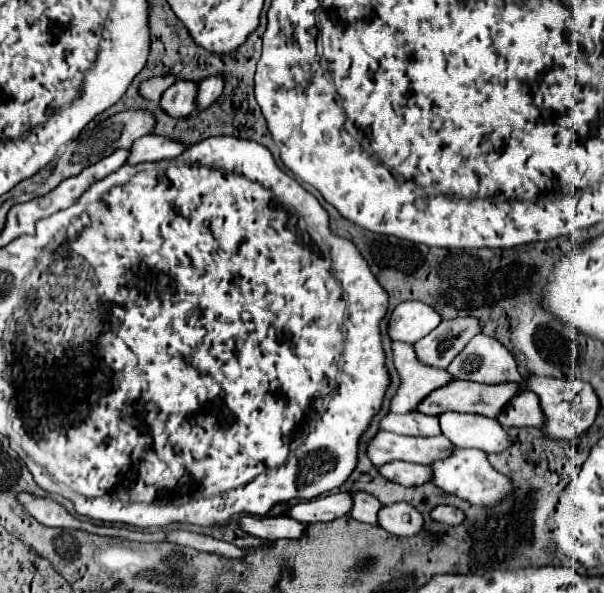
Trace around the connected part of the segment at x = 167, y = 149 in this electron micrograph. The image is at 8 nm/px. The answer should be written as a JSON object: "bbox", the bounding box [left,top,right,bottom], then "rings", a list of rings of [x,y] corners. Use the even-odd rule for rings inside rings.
{"bbox":[128,134,186,164],"rings":[[[148,134],[144,138],[138,138],[130,150],[128,164],[140,164],[140,162],[156,162],[164,158],[176,158],[186,150],[184,142],[178,142],[168,136],[160,134]]]}

